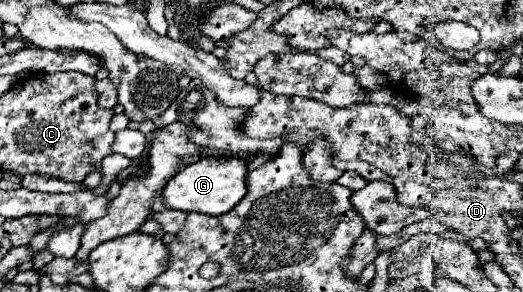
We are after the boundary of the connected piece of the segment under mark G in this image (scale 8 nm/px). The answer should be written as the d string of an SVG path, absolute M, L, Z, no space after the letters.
M205 156L175 174L163 188L163 204L171 210L201 212L209 216L227 214L247 194L247 162L235 156Z

